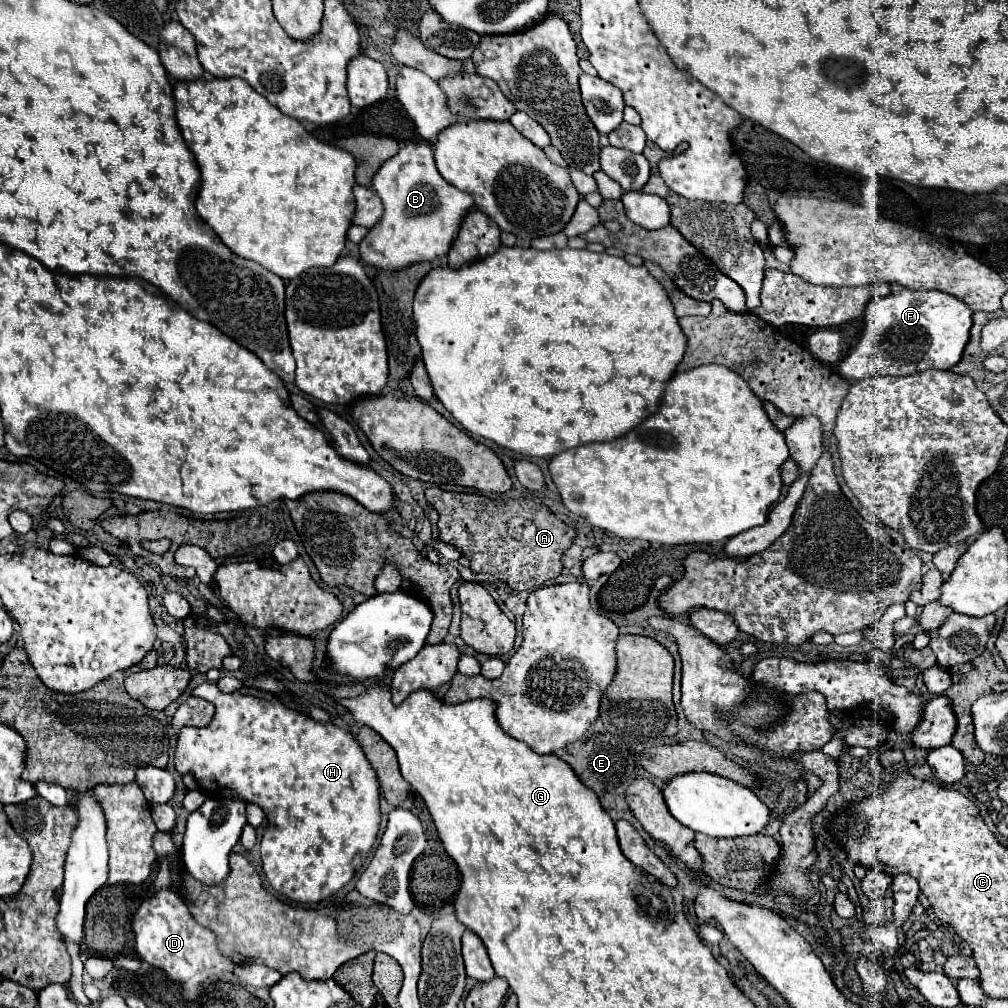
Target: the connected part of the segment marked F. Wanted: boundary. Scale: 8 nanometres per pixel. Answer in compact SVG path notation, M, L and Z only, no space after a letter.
M902 289L888 297L868 301L868 327L856 349L840 363L840 375L848 379L864 379L864 375L912 375L930 367L950 369L964 351L972 327L972 309L944 291L912 291Z

